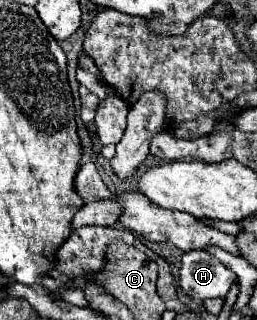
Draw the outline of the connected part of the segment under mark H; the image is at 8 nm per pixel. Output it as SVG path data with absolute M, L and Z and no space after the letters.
M191 250L189 254L183 254L181 288L185 294L201 300L225 298L235 282L235 272L209 252Z

